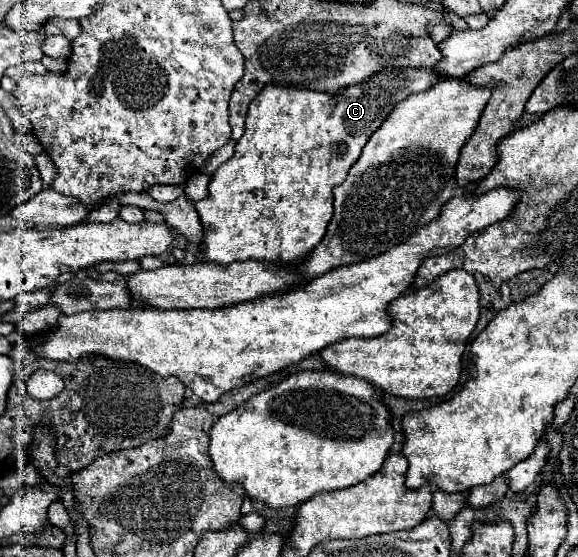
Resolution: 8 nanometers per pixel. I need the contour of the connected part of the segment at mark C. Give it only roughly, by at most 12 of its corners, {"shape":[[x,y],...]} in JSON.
{"shape":[[434,68],[268,84],[194,204],[202,260],[294,264]]}

